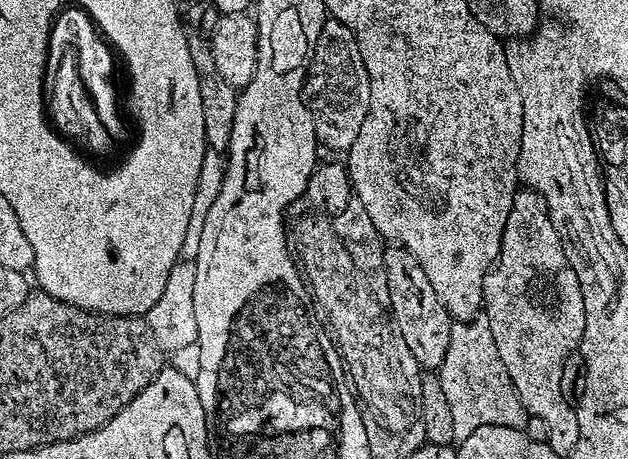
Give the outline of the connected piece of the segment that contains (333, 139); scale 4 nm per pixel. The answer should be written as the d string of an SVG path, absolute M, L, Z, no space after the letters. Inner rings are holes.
M328 18L321 26L321 34L311 54L311 66L307 70L305 92L311 99L309 107L315 120L316 141L322 147L324 144L335 152L346 153L353 142L357 142L361 126L365 126L371 105L371 83L353 30L339 20Z

